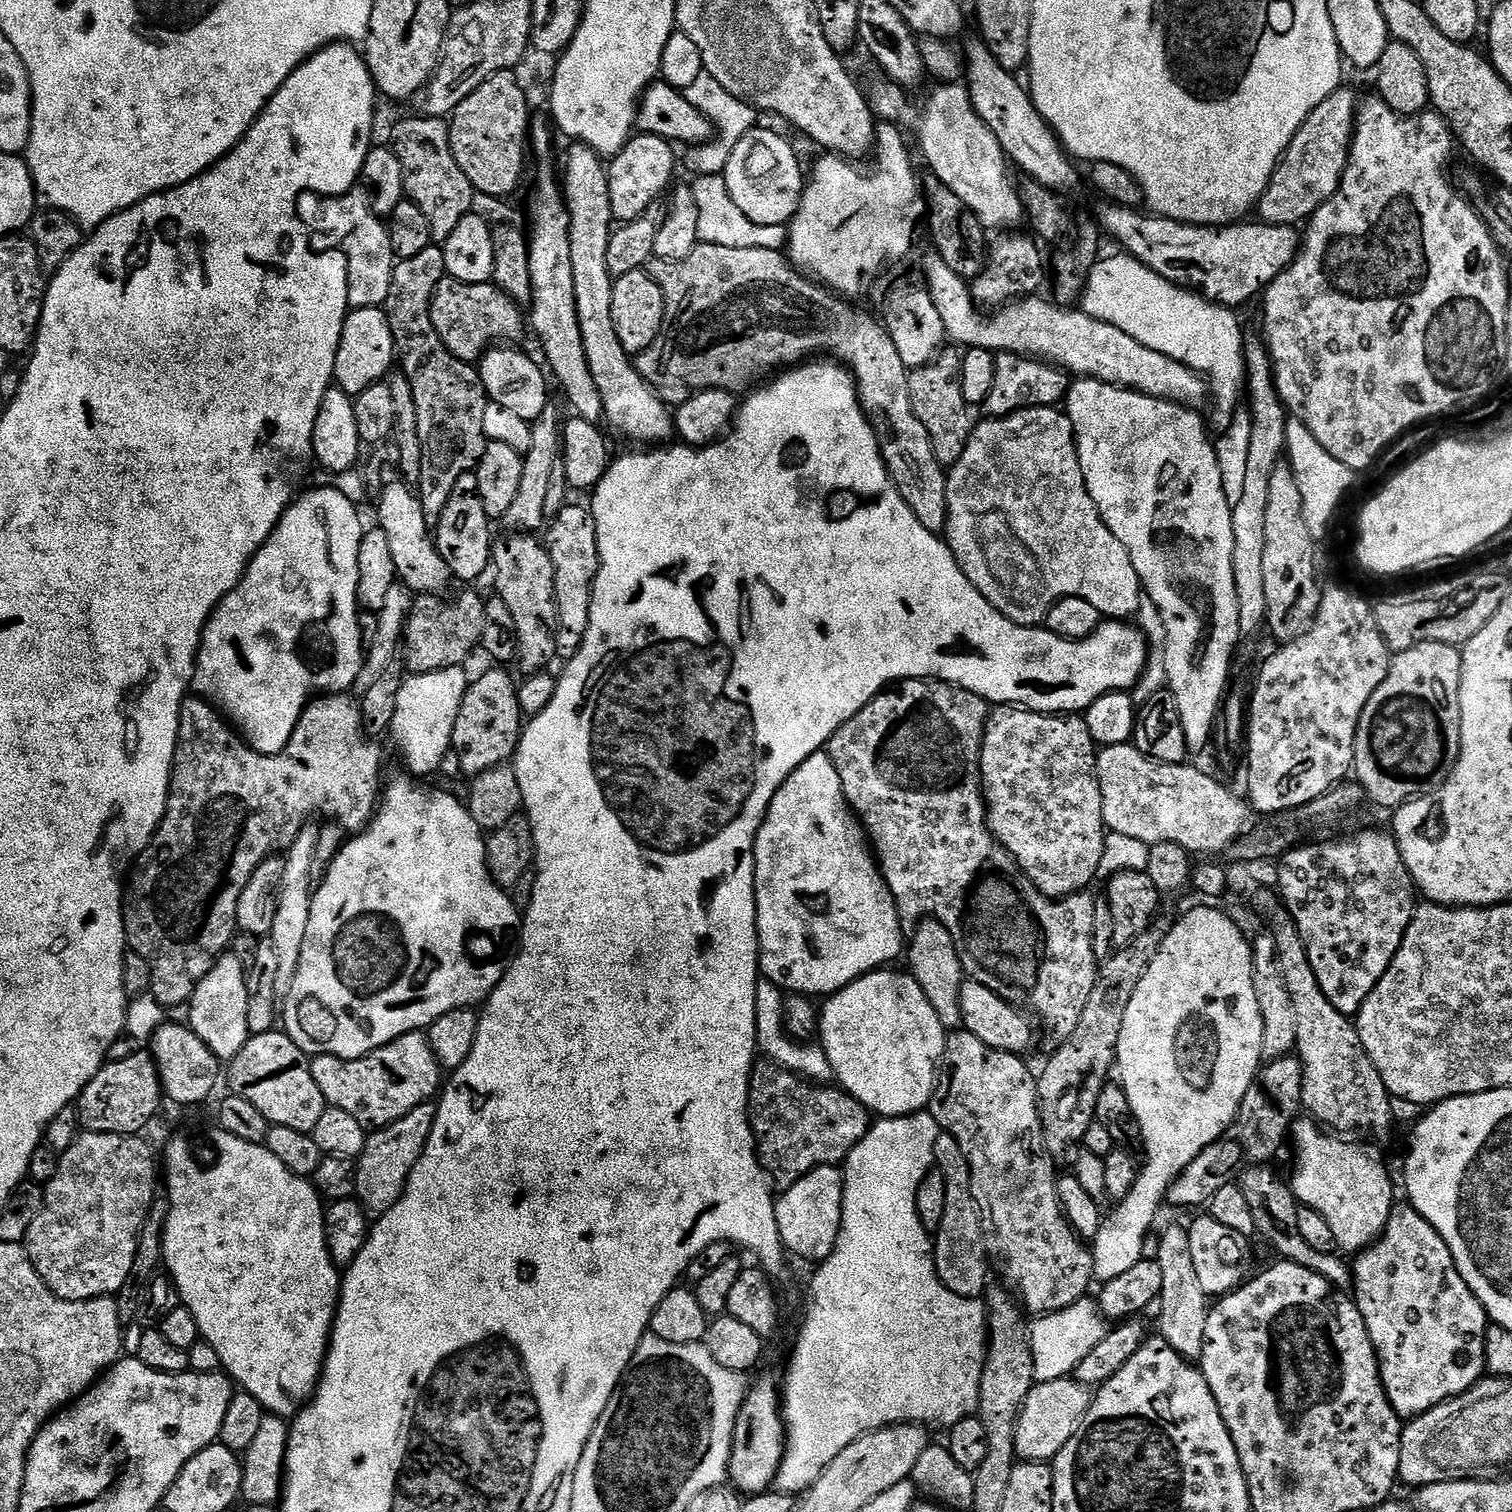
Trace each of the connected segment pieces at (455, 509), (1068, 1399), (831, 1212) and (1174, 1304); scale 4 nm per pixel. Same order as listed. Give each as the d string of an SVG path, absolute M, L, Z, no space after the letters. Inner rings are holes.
M476 473L462 474L462 478L458 478L458 483L450 494L450 502L446 502L446 510L442 510L442 518L434 525L436 549L442 554L446 566L457 581L476 580L484 571L489 571L494 543L491 527L493 528L493 525L478 494Z
M1075 1378L1062 1380L1041 1380L1030 1390L1026 1402L1020 1408L1020 1417L1016 1423L1014 1446L1021 1461L1038 1460L1051 1462L1070 1442L1070 1438L1082 1426L1082 1418L1092 1405L1093 1393L1085 1384L1079 1384Z
M822 1166L810 1170L794 1186L783 1189L782 1195L776 1200L776 1217L778 1218L778 1230L784 1243L785 1249L793 1257L801 1256L804 1260L819 1262L834 1250L836 1239L840 1233L840 1223L842 1222L842 1198L844 1197L844 1174L839 1167Z
M1172 1224L1158 1236L1160 1245L1155 1260L1162 1266L1162 1294L1158 1301L1160 1308L1160 1328L1158 1335L1189 1362L1199 1361L1206 1338L1206 1318L1210 1307L1210 1298L1198 1283L1198 1274L1194 1274L1194 1261L1190 1254L1190 1238L1187 1227Z

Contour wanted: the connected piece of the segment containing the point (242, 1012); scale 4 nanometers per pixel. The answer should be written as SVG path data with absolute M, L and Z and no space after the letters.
M225 954L198 982L187 1009L190 1029L210 1048L221 1062L231 1062L246 1046L250 1035L246 1022L246 998L248 997L248 974L242 962L231 954Z

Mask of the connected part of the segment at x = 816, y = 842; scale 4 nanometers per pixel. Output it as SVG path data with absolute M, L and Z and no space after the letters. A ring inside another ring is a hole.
M827 751L815 752L774 794L768 807L766 818L756 832L756 849L754 850L754 882L756 883L756 929L760 939L760 971L763 979L769 980L788 994L799 994L809 998L827 998L834 992L841 992L847 984L853 984L859 976L868 972L883 969L891 960L901 959L906 948L906 934L900 928L900 919L894 898L888 889L888 883L880 872L875 855L870 847L867 832L860 823L855 812L848 807L848 800L842 790L842 778L838 778L838 770L834 770L834 762L828 757Z

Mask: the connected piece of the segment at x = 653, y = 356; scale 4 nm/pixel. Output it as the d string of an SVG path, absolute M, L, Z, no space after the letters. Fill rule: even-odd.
M700 242L697 243L694 250L690 250L690 254L686 254L686 258L681 260L670 261L655 258L649 260L646 271L654 282L658 282L658 286L664 295L664 321L658 339L645 352L639 353L635 357L634 363L638 374L642 374L644 381L653 390L660 393L665 404L678 406L682 402L686 402L695 392L714 390L715 388L733 394L744 394L755 389L758 382L771 377L777 370L783 369L785 366L799 366L819 357L816 355L821 352L824 355L821 357L831 358L851 371L852 378L856 381L856 393L860 395L860 409L864 411L864 415L868 417L868 421L872 424L872 429L876 431L876 437L880 443L880 453L884 455L884 464L888 468L890 478L896 484L898 494L902 494L904 501L914 510L914 518L918 518L918 522L922 522L922 526L926 526L926 530L937 534L943 533L948 521L948 477L945 469L938 462L938 458L934 458L934 446L930 442L930 434L926 434L926 426L922 426L922 422L918 422L918 414L914 414L914 406L910 406L910 386L908 385L910 370L902 362L902 357L898 355L898 350L888 336L888 329L883 323L877 322L876 324L875 320L867 316L866 313L851 308L848 305L851 303L847 299L833 294L827 287L821 286L815 279L809 278L805 273L797 270L786 259L783 251L775 252L765 248L735 248L734 246L718 246L717 244Z

